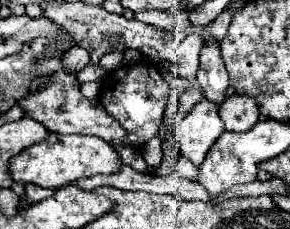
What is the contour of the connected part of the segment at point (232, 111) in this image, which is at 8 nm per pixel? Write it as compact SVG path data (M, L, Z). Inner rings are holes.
M229 96L219 106L219 116L229 132L245 132L251 130L259 120L259 108L249 96Z

